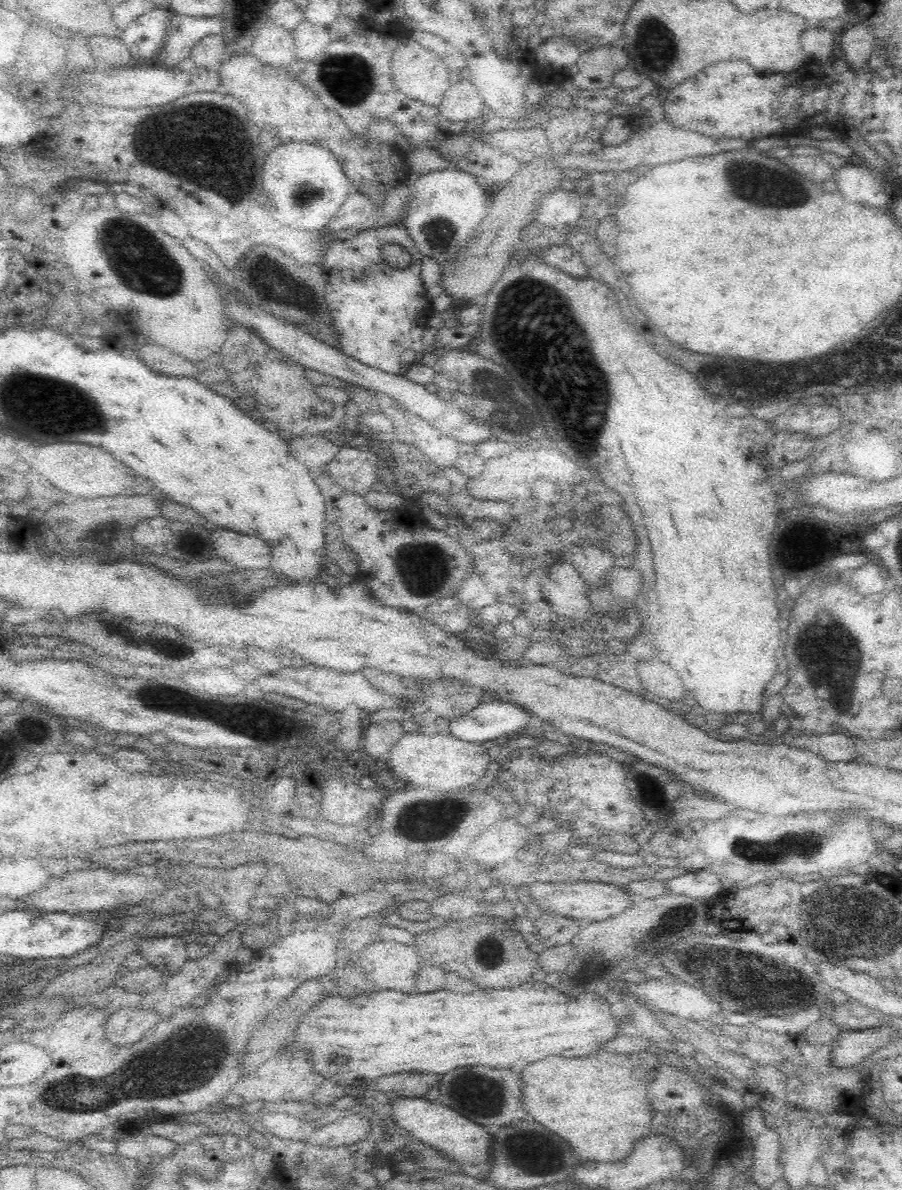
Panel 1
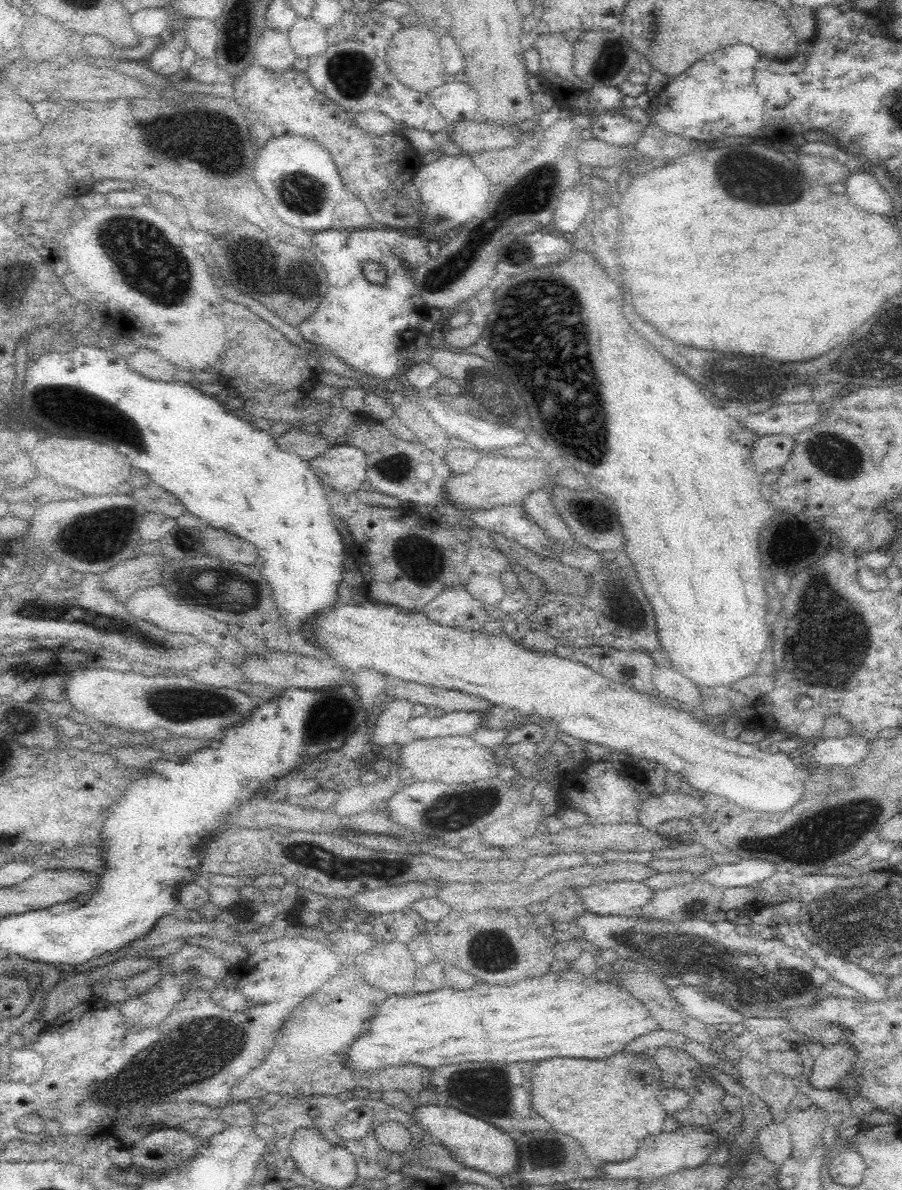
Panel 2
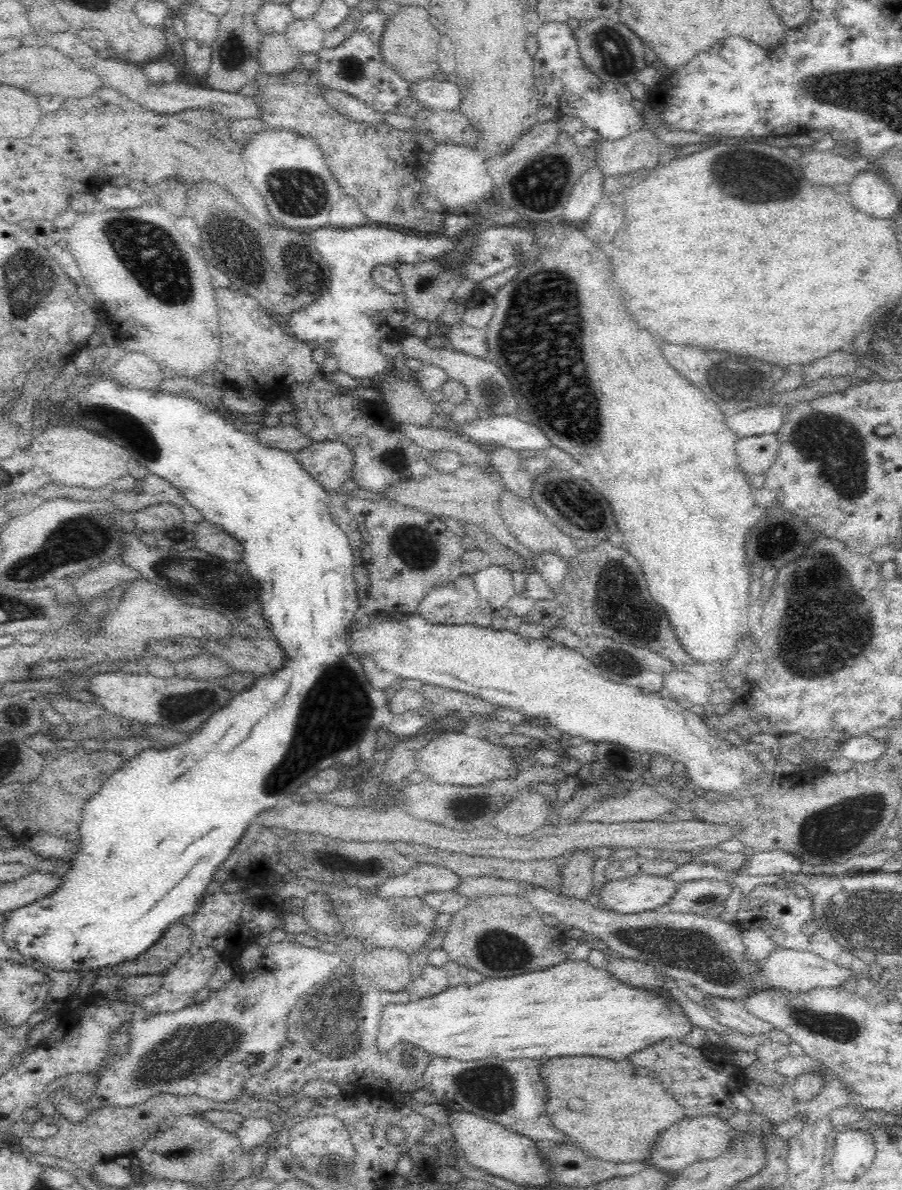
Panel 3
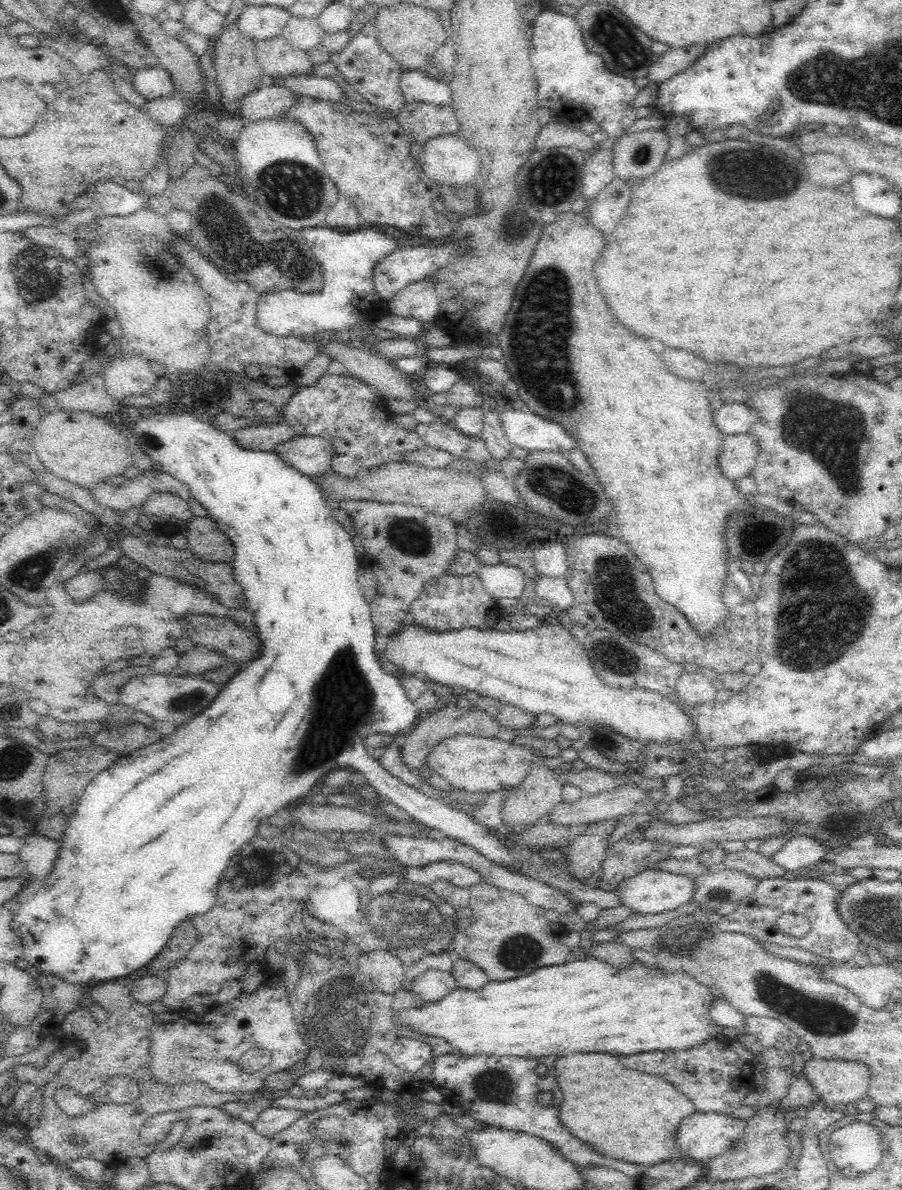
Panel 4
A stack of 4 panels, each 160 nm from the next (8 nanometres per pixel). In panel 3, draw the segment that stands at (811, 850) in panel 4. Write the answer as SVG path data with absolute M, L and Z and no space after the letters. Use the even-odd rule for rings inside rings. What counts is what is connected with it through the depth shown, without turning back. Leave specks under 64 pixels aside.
M774 850L774 852L755 852L748 858L745 868L736 870L734 873L754 878L798 873L803 869L805 869L803 863L788 852Z

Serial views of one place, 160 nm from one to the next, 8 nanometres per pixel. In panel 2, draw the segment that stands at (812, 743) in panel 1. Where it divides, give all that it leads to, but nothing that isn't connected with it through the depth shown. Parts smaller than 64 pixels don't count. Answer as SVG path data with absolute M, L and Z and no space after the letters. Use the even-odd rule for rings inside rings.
M862 736L848 738L826 738L814 746L814 760L830 766L852 766L868 754L868 740Z

